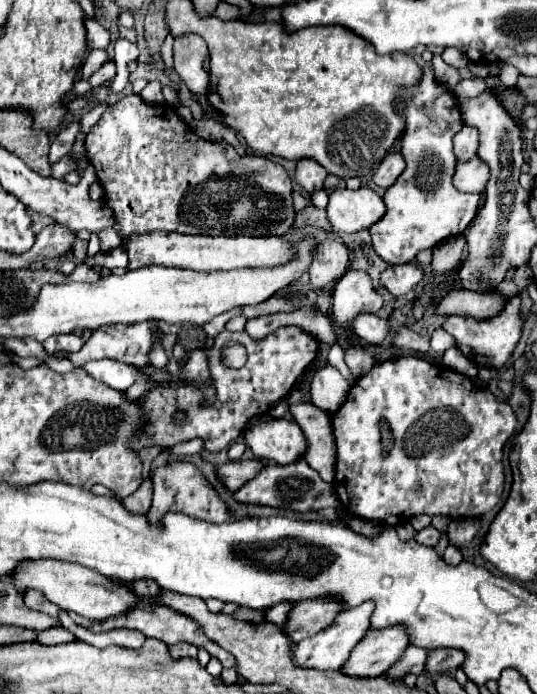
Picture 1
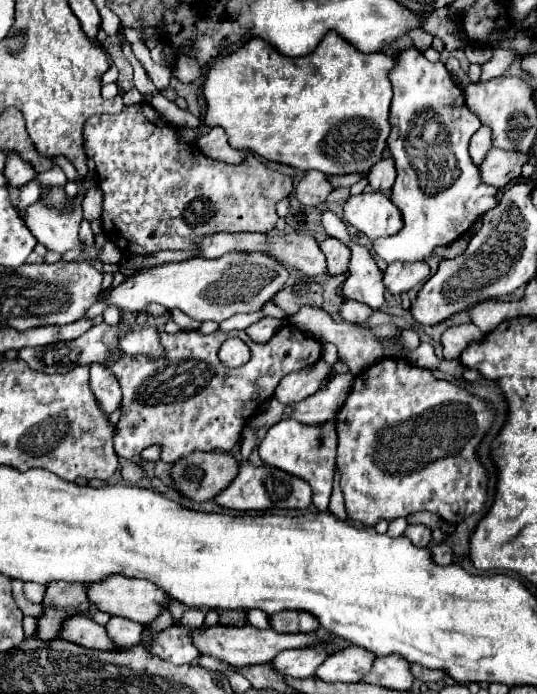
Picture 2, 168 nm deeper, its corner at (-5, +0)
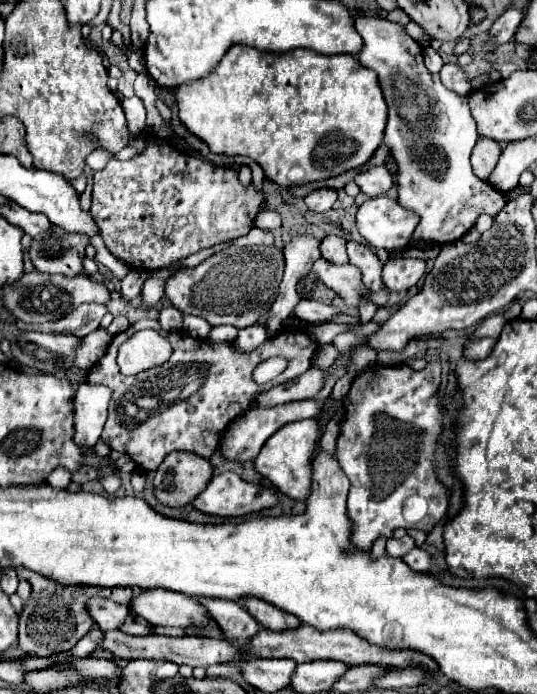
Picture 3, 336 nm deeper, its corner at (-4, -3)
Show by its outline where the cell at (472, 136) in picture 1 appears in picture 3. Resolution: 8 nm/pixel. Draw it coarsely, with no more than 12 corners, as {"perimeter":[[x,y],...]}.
{"perimeter":[[480,137],[472,151],[472,169],[486,181],[492,173],[500,145]]}

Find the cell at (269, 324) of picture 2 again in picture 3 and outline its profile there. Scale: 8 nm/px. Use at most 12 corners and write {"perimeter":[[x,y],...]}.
{"perimeter":[[254,323],[238,331],[234,343],[246,351],[270,339],[266,325]]}

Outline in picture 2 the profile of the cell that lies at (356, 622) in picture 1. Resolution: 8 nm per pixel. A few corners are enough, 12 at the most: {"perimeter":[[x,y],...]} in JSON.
{"perimeter":[[325,648],[283,650],[271,660],[275,672],[311,678],[329,656]]}

